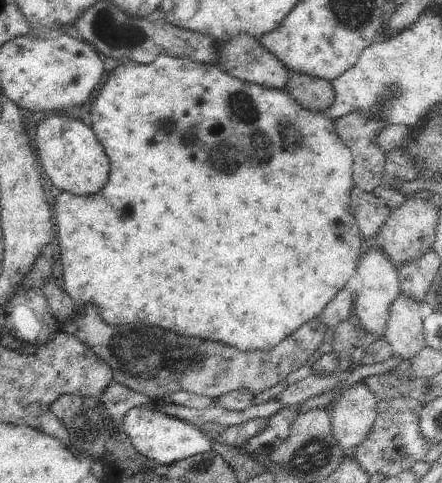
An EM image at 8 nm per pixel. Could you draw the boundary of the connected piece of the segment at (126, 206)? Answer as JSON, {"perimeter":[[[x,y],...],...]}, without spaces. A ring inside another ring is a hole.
{"perimeter":[[[160,55],[151,64],[125,62],[110,73],[89,113],[91,129],[110,160],[109,180],[95,195],[81,197],[62,192],[53,208],[56,241],[63,264],[63,289],[67,295],[77,306],[97,305],[103,321],[113,326],[140,323],[163,327],[185,337],[221,341],[241,351],[274,350],[305,322],[320,318],[327,304],[355,275],[365,247],[350,208],[354,157],[337,135],[333,120],[325,113],[302,108],[286,90],[267,89],[242,81],[213,63]]]}

